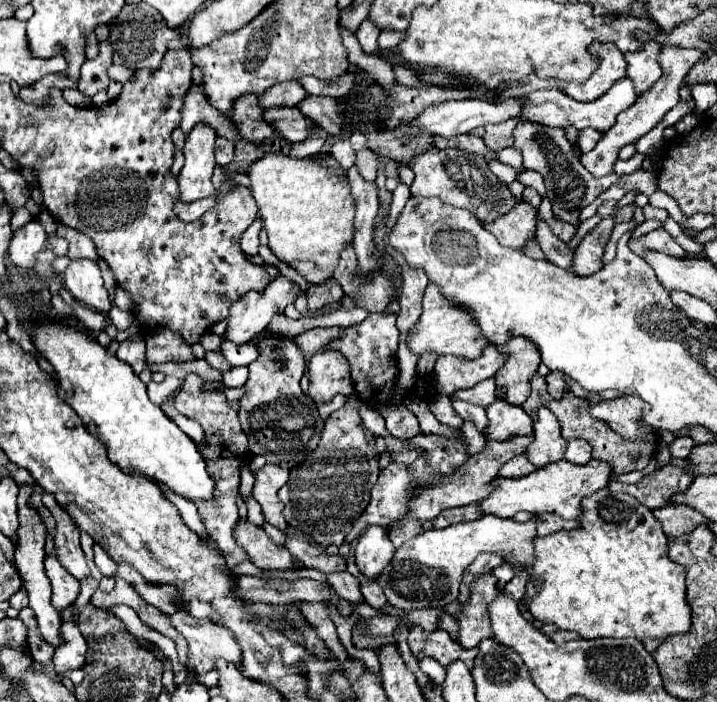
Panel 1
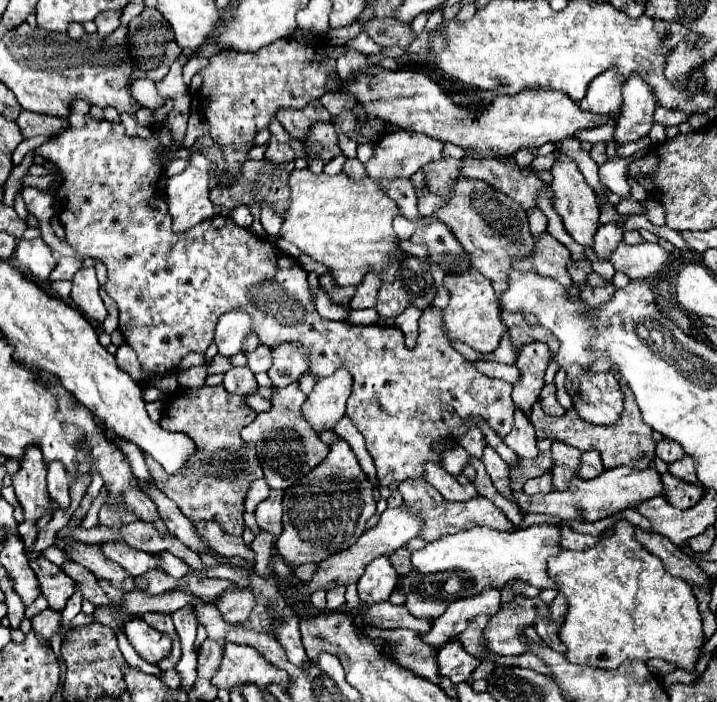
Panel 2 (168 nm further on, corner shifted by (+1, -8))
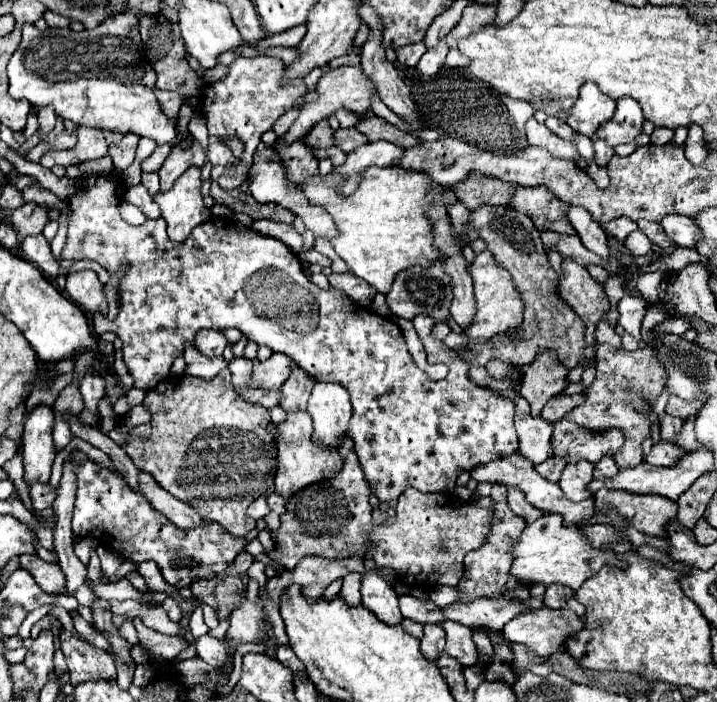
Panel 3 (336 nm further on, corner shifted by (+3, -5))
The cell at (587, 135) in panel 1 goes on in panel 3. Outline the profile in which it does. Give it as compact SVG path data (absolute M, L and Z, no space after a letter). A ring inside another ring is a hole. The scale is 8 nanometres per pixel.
M591 138L593 140L593 148L595 148L595 162L599 164L599 166L607 166L607 162L611 160L611 156L615 154L613 152L613 148L603 140L603 138Z

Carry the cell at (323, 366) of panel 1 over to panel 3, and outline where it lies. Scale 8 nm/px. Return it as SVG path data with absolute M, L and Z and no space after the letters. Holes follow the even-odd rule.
M317 382L307 412L313 418L313 438L323 446L337 446L351 418L349 394L337 382Z

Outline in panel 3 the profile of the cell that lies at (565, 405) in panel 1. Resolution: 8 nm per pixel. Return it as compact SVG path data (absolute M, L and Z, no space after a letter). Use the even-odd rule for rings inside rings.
M609 344L597 346L595 370L597 376L585 396L585 402L571 410L565 418L591 432L603 434L613 428L623 432L623 447L613 458L619 469L634 468L643 462L643 440L651 436L649 412L653 410L653 404L663 390L663 370L659 370L659 366L651 368L651 356L647 356L647 348L629 352L625 348L613 348Z

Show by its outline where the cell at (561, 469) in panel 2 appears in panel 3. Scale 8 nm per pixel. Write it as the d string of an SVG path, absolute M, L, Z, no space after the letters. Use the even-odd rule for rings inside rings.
M579 460L573 468L565 468L561 472L559 486L571 502L581 502L583 498L591 496L587 494L587 482L591 480L591 470L593 470L591 462Z

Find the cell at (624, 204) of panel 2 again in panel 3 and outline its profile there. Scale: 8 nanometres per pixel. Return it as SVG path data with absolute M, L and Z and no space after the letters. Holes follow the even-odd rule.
M592 159L588 163L589 168L589 176L595 180L595 184L599 186L599 188L605 188L607 184L609 184L609 174L607 174L607 170L605 168L601 168L601 166L597 166L595 161Z

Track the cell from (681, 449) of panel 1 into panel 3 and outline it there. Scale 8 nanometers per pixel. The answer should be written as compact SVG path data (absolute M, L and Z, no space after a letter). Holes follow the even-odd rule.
M665 414L659 420L659 424L661 424L661 440L663 442L673 442L683 428L683 420L675 418L675 416L669 416L669 414Z

